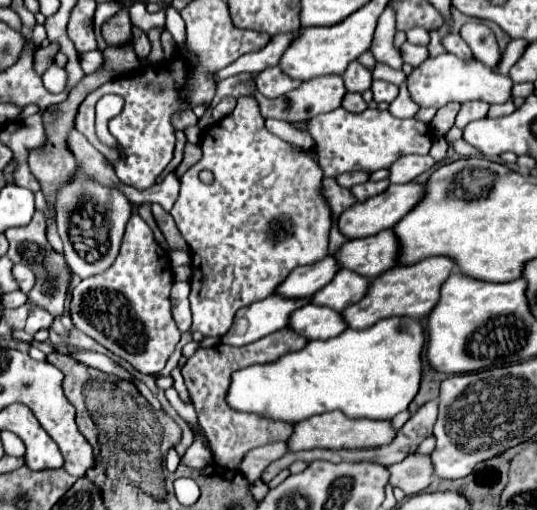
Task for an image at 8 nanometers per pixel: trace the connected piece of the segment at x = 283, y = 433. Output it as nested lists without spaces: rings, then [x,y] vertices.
[[[281,329],[275,331],[251,345],[243,345],[243,347],[233,347],[233,345],[215,345],[215,347],[199,347],[195,351],[193,357],[187,359],[187,363],[183,365],[181,373],[191,397],[191,403],[197,411],[197,421],[205,431],[205,437],[211,445],[211,453],[215,457],[215,463],[223,463],[223,467],[229,469],[237,469],[241,459],[245,457],[243,453],[267,445],[267,443],[275,443],[275,441],[287,441],[293,433],[295,423],[285,423],[285,421],[273,421],[267,419],[263,415],[257,413],[241,413],[235,411],[227,405],[227,389],[231,383],[231,373],[249,365],[257,365],[257,363],[271,363],[277,361],[281,355],[287,355],[291,351],[301,351],[303,345],[307,345],[307,339],[299,333],[295,333],[293,329]]]

